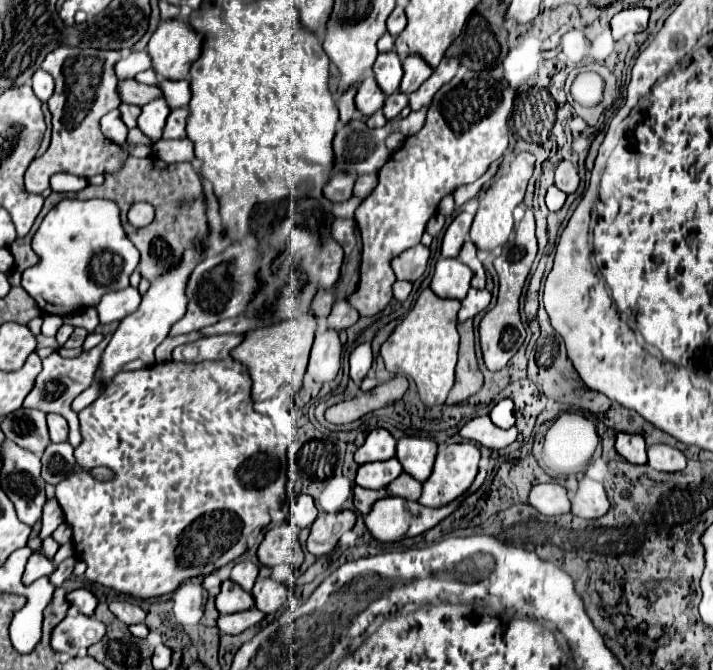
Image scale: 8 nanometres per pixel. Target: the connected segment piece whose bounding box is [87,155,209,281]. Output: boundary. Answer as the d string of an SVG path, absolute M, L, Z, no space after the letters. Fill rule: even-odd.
M151 155L145 159L131 157L131 163L127 163L119 173L107 175L105 183L99 187L89 185L87 187L87 199L91 197L103 197L111 199L121 209L123 227L127 231L127 237L133 241L133 245L141 253L139 261L139 273L147 281L155 281L155 277L161 277L163 273L175 269L179 265L183 253L191 247L201 247L201 241L209 233L209 219L207 219L207 195L201 183L201 177L193 169L191 163L175 163L167 165L165 161L159 161L159 157ZM147 201L155 207L155 221L147 227L135 229L127 221L127 211L133 203Z

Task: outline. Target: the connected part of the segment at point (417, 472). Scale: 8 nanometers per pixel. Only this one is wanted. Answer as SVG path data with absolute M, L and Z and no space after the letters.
M403 437L397 443L397 459L403 469L417 481L425 481L431 475L437 455L437 443L419 437Z

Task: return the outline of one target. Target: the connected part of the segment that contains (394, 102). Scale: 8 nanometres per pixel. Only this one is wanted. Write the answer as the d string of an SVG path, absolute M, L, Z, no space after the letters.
M393 93L393 95L387 97L385 107L383 107L383 113L385 113L387 119L395 119L407 105L409 105L407 95L403 95L403 93Z

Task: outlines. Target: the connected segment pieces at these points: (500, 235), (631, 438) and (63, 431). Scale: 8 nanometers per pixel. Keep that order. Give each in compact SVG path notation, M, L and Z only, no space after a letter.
M519 153L515 157L515 161L511 163L509 173L499 177L495 183L491 183L491 187L479 197L479 211L477 211L471 231L469 231L469 237L477 245L477 249L493 251L495 247L507 243L507 239L513 231L513 209L523 201L527 181L533 173L533 163L535 163L535 157L531 153Z
M617 433L615 449L621 457L625 457L629 463L643 465L647 463L645 455L645 441L641 435L627 435L627 433Z
M49 413L47 415L47 425L49 425L49 435L53 443L61 443L67 441L67 421L65 417L59 417L57 413Z

